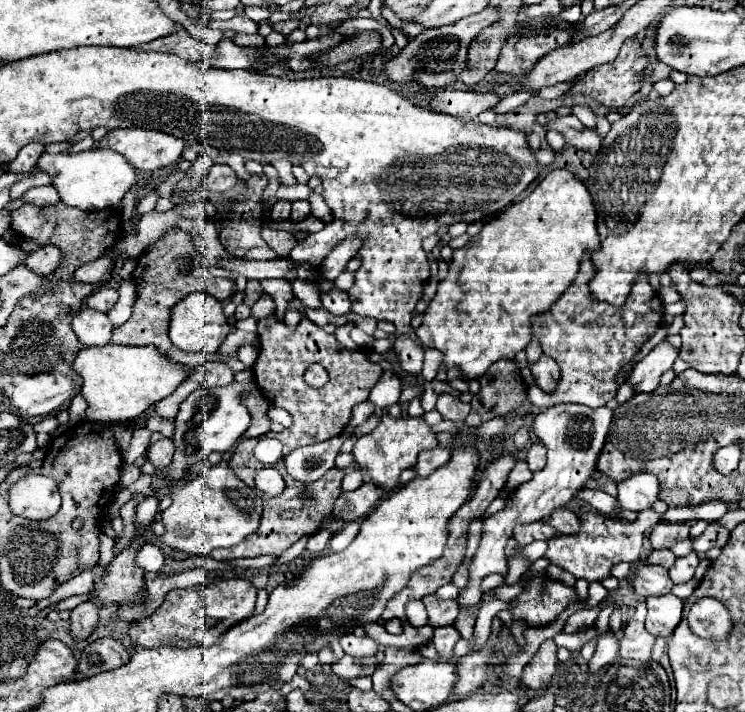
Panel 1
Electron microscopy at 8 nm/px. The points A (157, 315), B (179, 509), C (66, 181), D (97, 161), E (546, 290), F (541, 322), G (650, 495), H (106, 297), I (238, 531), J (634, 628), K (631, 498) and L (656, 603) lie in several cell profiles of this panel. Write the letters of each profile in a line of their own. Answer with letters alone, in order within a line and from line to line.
A
B I
C D
E
F
G K
H
J
L

